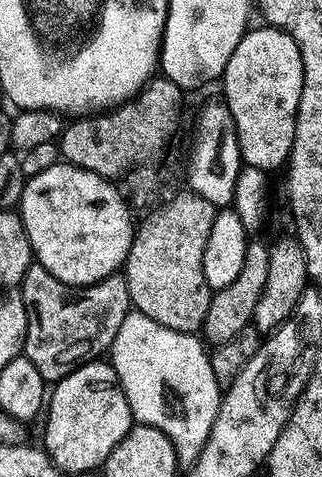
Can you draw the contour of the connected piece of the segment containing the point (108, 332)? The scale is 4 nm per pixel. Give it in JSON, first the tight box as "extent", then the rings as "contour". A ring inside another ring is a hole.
{"extent":[19,263,131,382],"contour":[[[39,263],[29,265],[19,291],[26,306],[23,355],[47,382],[62,380],[80,364],[87,364],[112,349],[123,318],[131,311],[124,275],[114,274],[94,284],[74,286],[55,278]]]}

